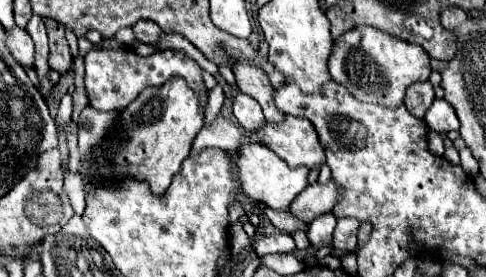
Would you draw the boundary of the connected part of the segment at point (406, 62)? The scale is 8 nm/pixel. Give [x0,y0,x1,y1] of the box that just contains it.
[329,26,431,108]

